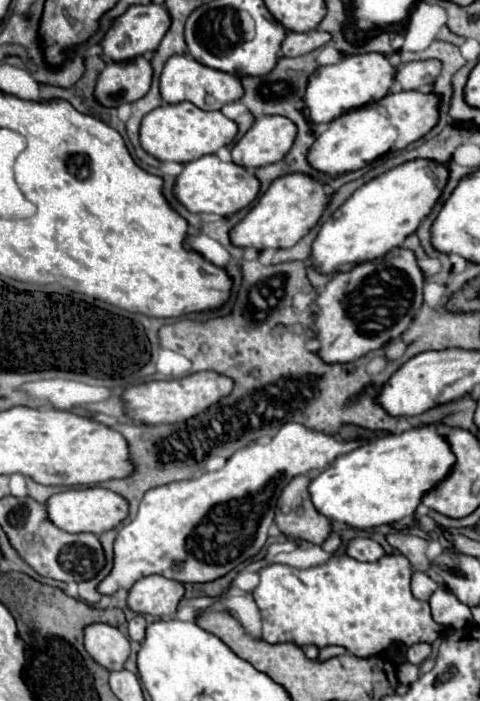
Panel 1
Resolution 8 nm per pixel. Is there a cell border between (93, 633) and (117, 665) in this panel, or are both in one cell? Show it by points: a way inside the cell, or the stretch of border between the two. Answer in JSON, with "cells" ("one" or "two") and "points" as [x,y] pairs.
{"cells":"one","points":[[120,663]]}

